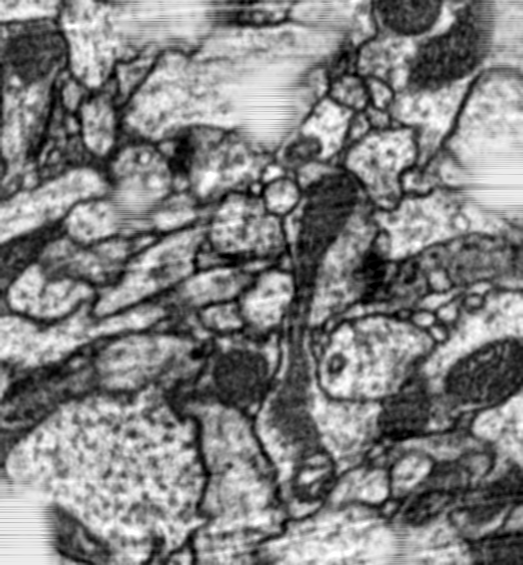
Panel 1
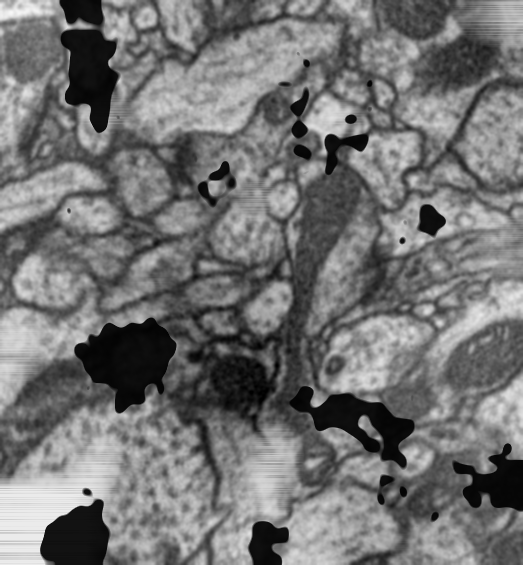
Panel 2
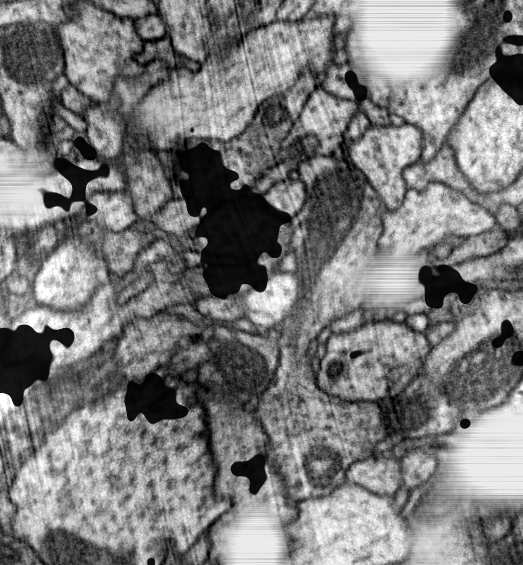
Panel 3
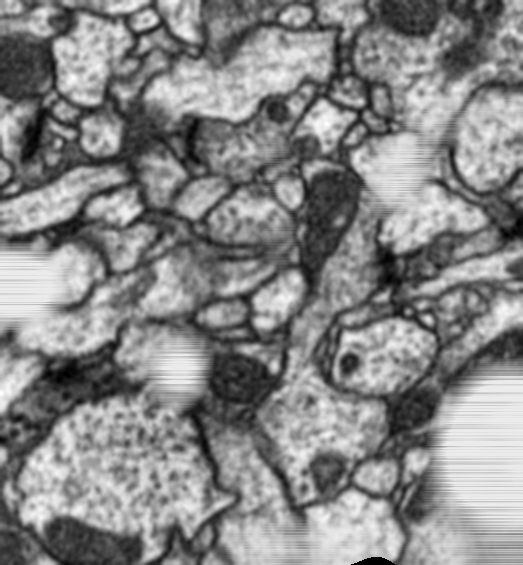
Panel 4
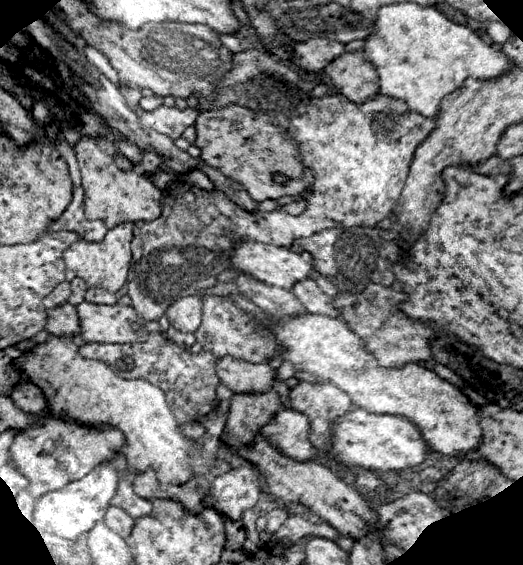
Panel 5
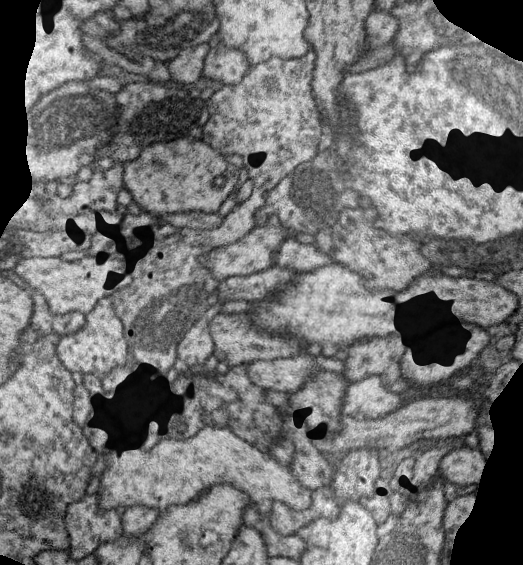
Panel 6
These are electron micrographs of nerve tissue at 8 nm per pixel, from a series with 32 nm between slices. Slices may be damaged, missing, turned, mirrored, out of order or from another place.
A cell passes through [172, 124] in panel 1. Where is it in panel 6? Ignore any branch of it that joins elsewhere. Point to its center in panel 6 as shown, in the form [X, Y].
[173, 471]

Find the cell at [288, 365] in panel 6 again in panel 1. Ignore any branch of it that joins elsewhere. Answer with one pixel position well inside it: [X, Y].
[173, 214]

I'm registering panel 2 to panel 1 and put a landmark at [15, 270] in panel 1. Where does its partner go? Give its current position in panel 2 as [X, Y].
[14, 260]

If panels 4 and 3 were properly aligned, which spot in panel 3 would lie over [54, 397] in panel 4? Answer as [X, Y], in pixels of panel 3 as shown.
[48, 405]

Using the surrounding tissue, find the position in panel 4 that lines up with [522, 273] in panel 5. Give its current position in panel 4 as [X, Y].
[115, 492]

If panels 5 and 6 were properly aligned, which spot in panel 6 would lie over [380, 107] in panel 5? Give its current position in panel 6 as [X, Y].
[260, 73]

